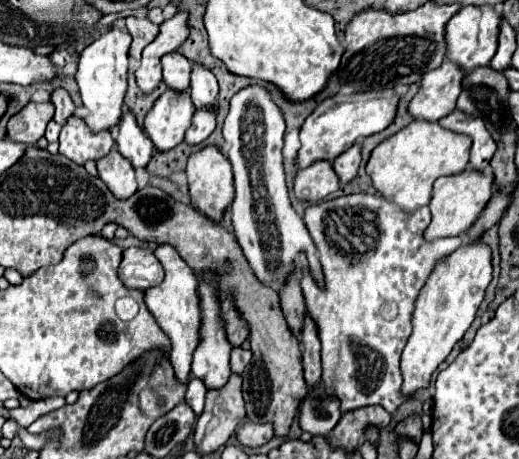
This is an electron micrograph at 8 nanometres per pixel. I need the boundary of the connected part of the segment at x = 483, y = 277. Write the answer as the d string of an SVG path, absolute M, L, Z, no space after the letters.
M476 241L462 245L450 257L436 265L434 273L430 275L416 301L416 311L412 317L414 331L402 351L404 383L400 393L404 397L412 397L418 389L426 389L430 385L432 373L438 369L442 361L446 361L454 345L464 337L464 333L472 325L476 311L484 299L484 291L492 281L490 259L490 247L486 247L482 241Z

